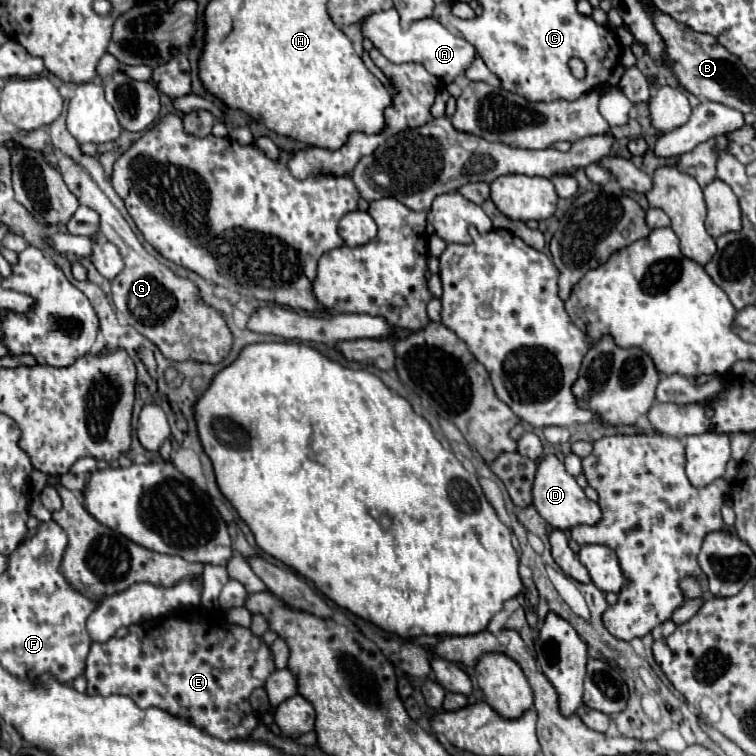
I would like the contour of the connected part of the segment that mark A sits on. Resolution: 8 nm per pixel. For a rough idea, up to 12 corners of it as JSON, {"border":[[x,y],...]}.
{"border":[[396,8],[368,14],[362,36],[390,62],[422,64],[446,84],[476,50],[434,18],[404,30]]}

